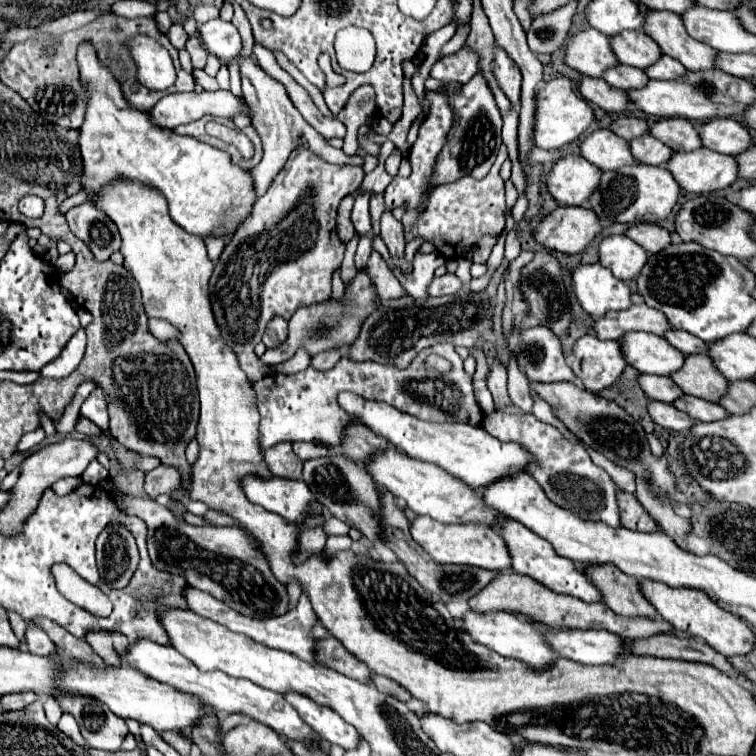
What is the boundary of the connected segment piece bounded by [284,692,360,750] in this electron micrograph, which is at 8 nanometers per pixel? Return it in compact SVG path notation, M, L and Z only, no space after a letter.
M288 692L284 696L300 714L300 718L328 744L338 744L344 750L356 748L360 742L360 734L356 728L346 724L338 712L332 708L322 708L320 704L314 704L314 700L306 700L306 696L298 696L298 692Z

